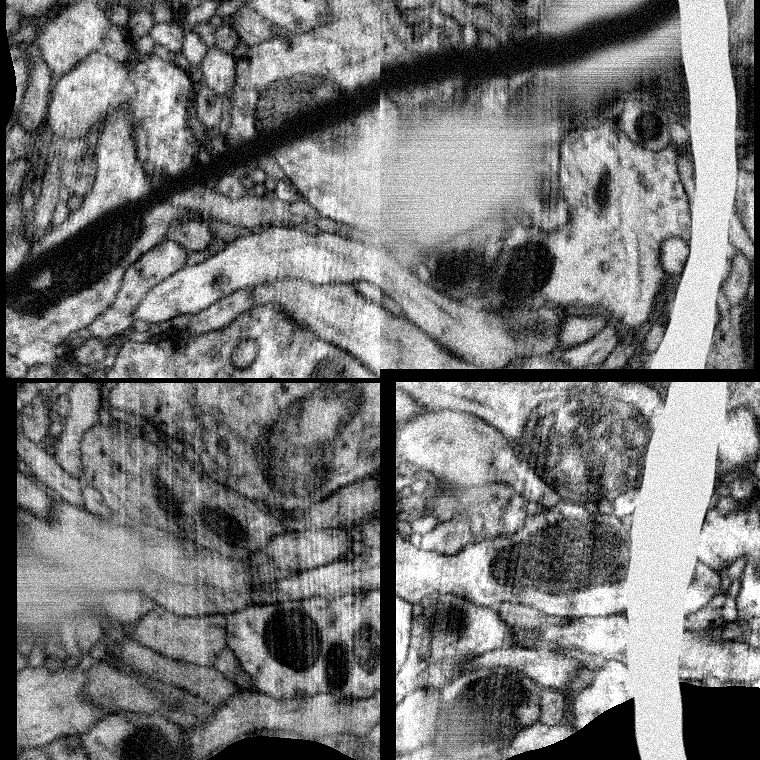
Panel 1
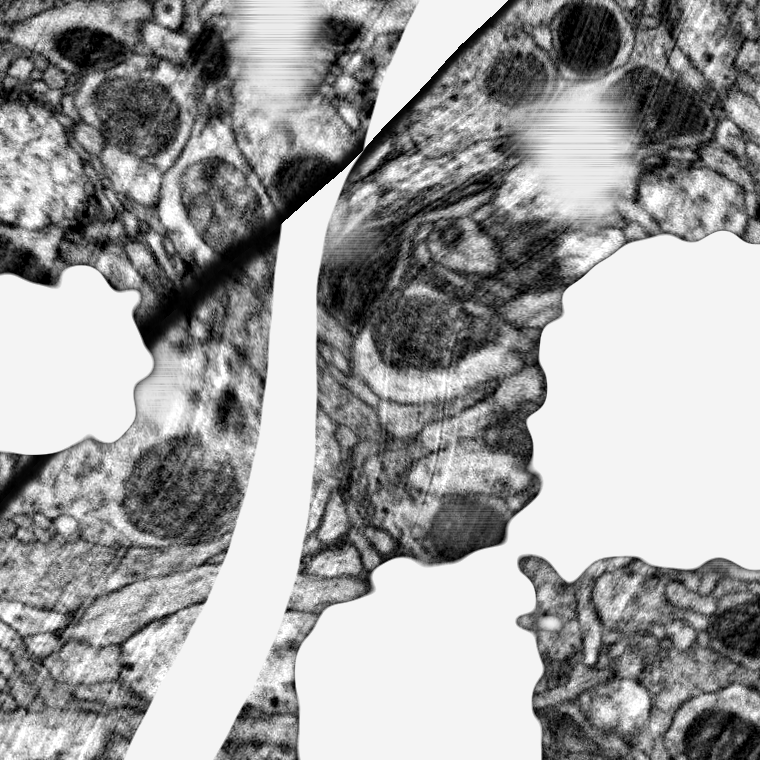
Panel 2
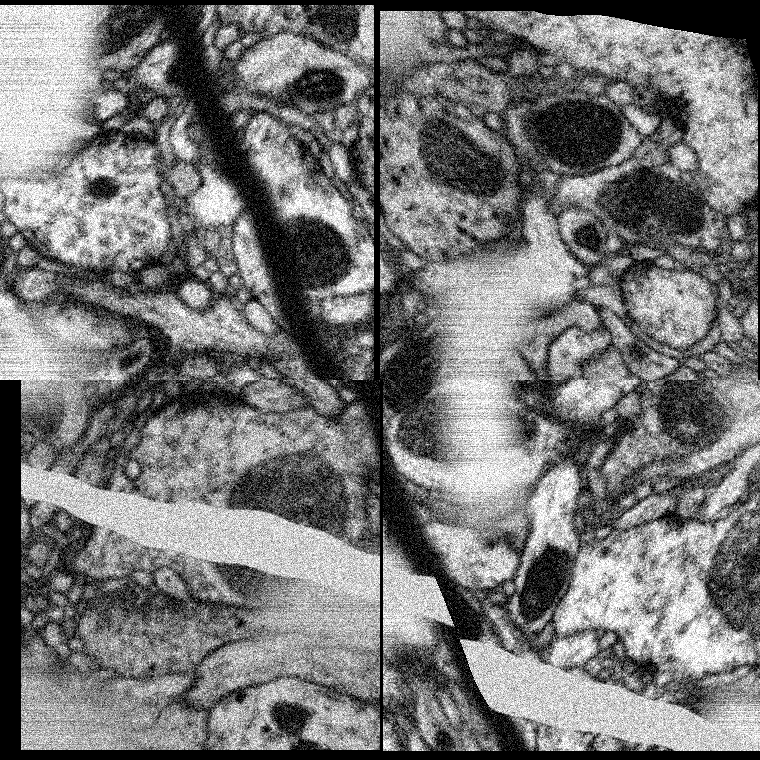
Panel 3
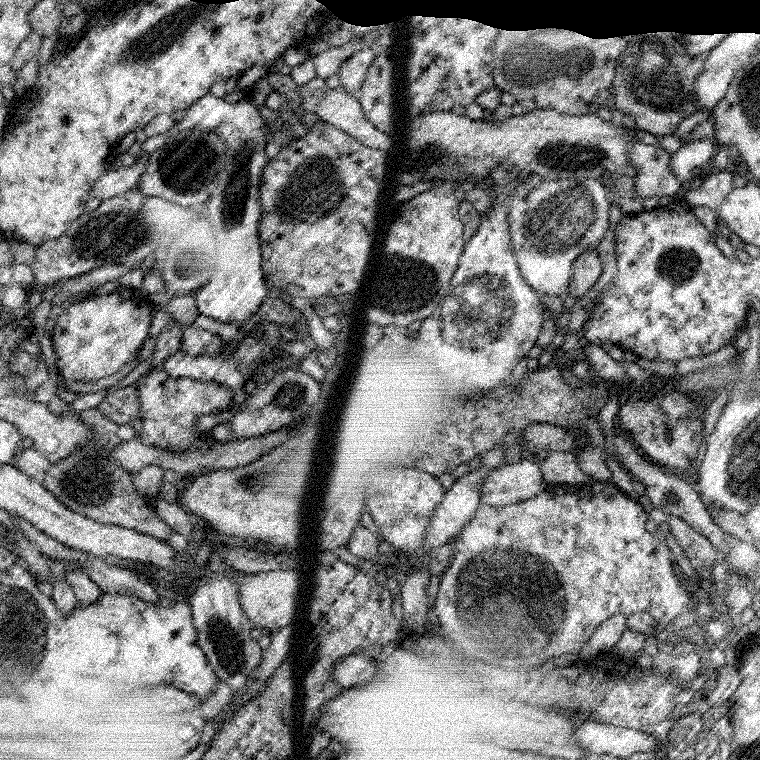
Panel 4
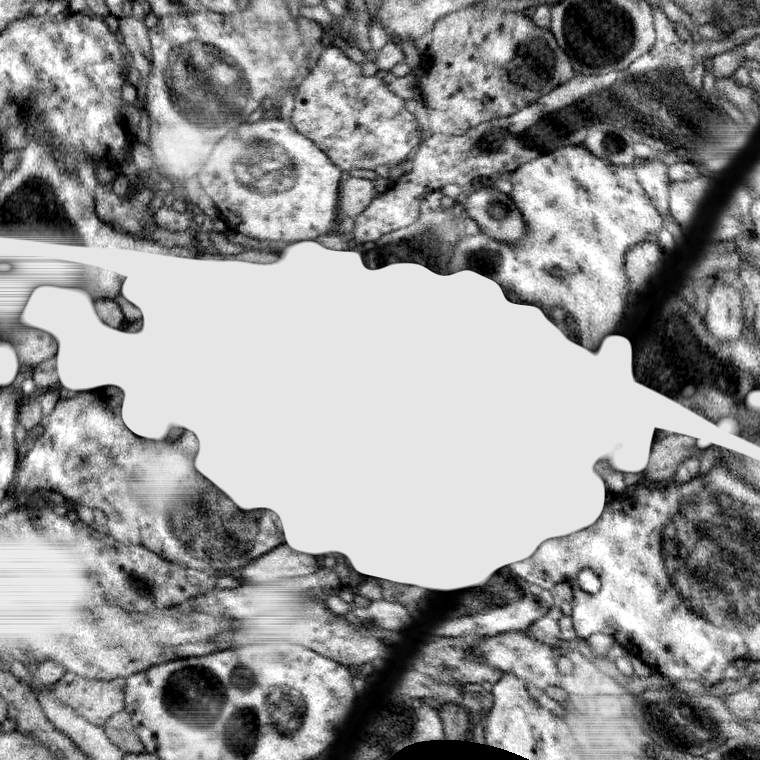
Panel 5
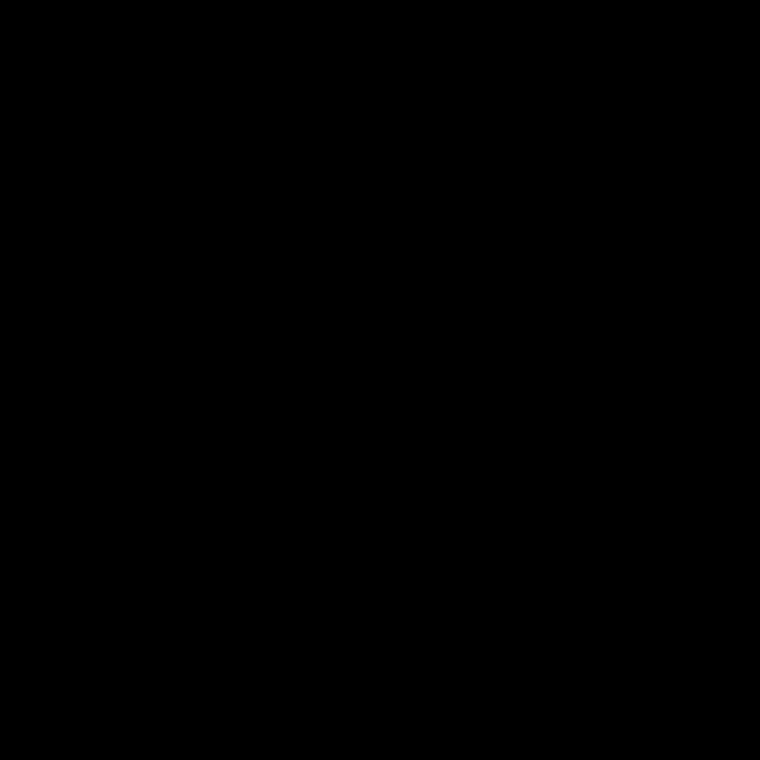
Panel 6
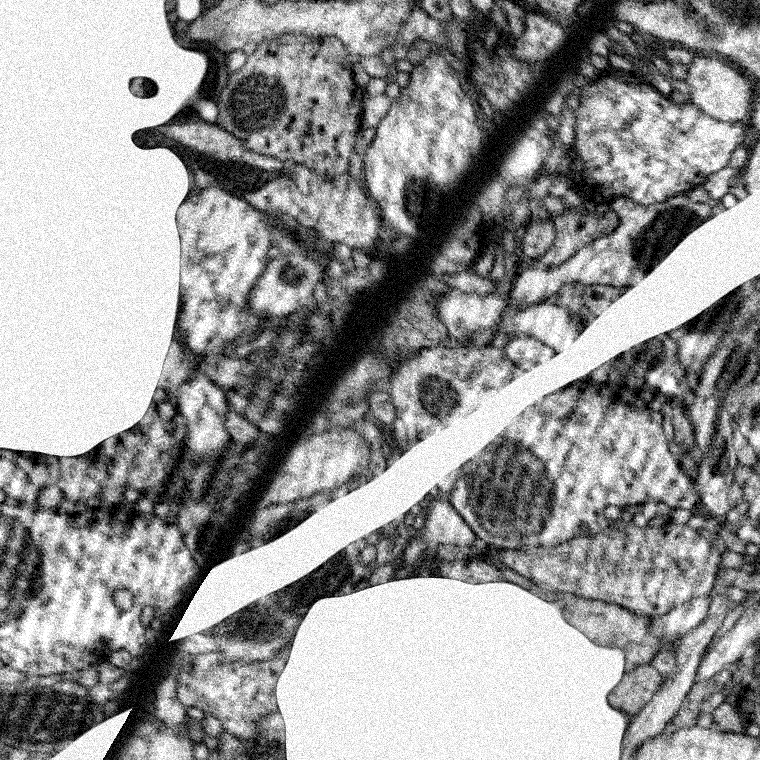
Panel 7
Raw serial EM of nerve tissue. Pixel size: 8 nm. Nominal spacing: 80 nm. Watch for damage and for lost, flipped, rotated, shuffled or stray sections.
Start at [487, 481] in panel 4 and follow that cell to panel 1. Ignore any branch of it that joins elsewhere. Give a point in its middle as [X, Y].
[217, 316]

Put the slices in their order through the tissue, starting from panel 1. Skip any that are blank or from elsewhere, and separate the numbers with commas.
1, 5, 7, 2, 3, 4

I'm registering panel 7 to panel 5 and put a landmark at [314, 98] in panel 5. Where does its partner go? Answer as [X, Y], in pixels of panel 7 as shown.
[459, 121]

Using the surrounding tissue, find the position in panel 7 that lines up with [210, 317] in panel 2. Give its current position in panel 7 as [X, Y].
[419, 330]

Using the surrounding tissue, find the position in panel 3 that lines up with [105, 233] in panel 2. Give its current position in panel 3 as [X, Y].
[159, 272]

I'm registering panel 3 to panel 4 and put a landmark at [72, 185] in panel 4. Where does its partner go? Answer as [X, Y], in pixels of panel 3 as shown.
[708, 154]

